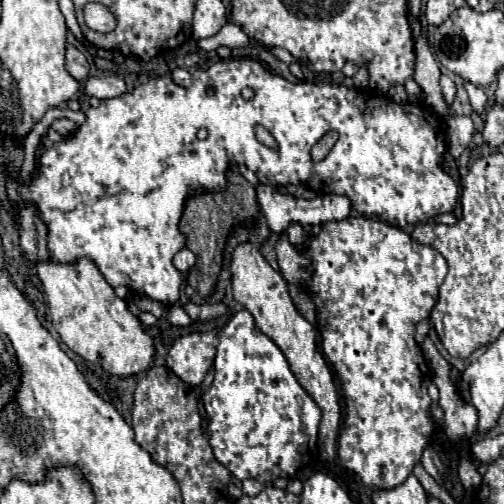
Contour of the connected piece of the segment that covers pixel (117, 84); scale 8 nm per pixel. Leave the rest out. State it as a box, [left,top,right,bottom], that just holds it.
[86,76,126,100]

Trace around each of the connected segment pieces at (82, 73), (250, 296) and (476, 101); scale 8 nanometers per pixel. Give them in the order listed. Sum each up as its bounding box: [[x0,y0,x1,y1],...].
[[66,46,90,84],[230,242,340,460],[464,82,486,114]]

